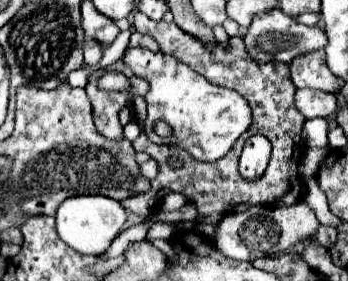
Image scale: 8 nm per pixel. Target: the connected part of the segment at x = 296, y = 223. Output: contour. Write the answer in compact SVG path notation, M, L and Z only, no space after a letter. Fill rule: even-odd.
M300 201L290 207L248 207L244 213L228 213L216 229L212 243L226 257L238 261L254 261L258 257L268 257L274 253L284 253L300 239L308 239L316 233L320 221L316 219L312 207L306 201ZM304 233L304 237L300 237Z

